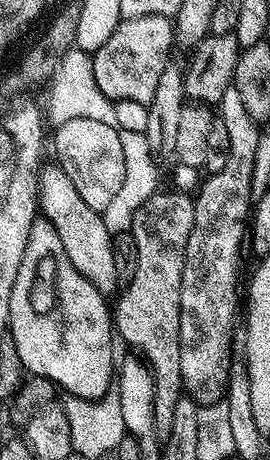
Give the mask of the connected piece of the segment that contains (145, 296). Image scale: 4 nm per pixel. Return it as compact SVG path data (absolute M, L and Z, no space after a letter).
M165 190L149 196L149 200L145 200L145 204L141 204L133 216L130 233L137 244L137 272L131 282L122 287L118 295L119 303L113 306L113 326L118 337L120 334L129 345L137 349L134 351L142 354L155 377L155 431L160 443L169 440L169 432L173 432L173 411L177 409L177 400L185 396L181 380L181 276L185 264L185 248L189 232L193 232L195 215L195 204L190 193L178 194L175 190Z

